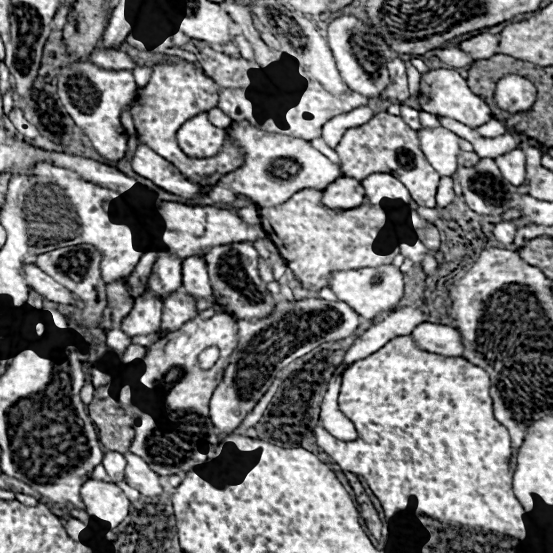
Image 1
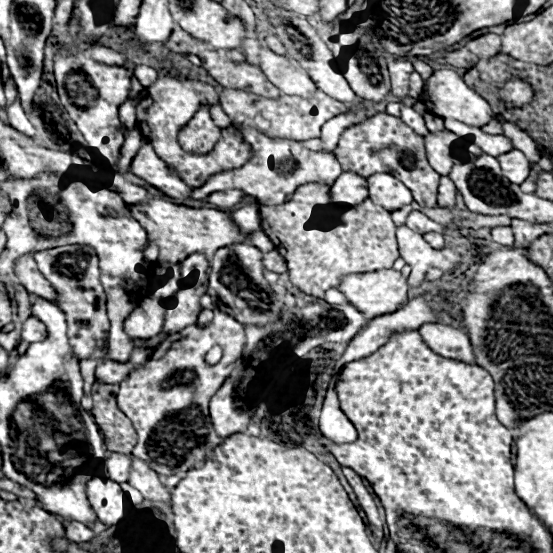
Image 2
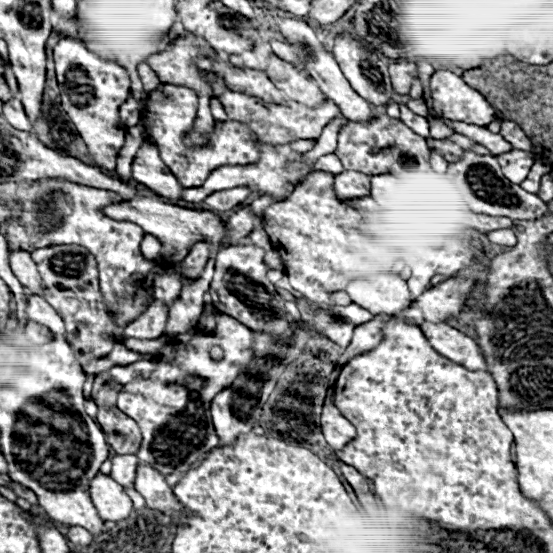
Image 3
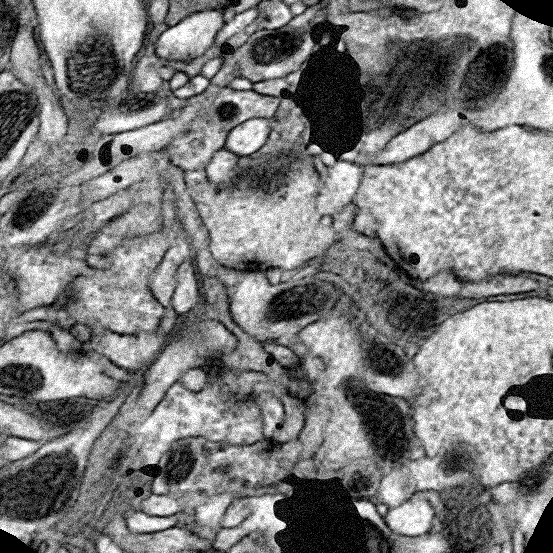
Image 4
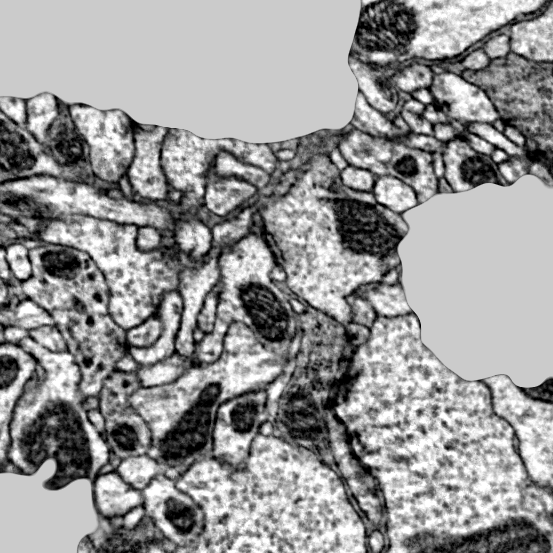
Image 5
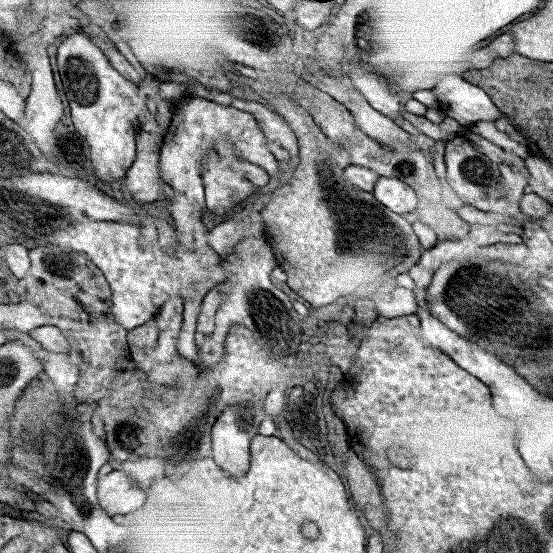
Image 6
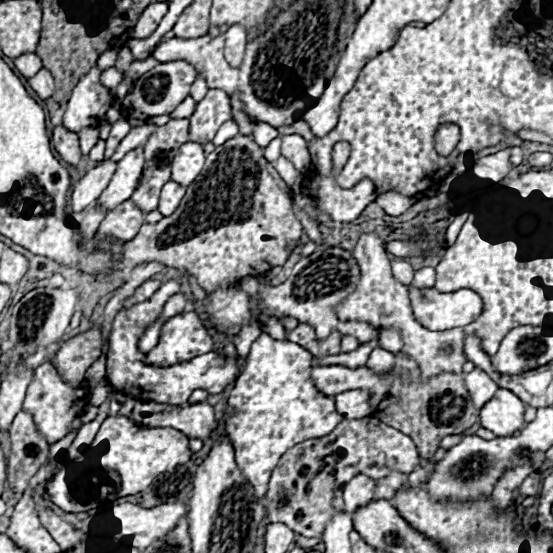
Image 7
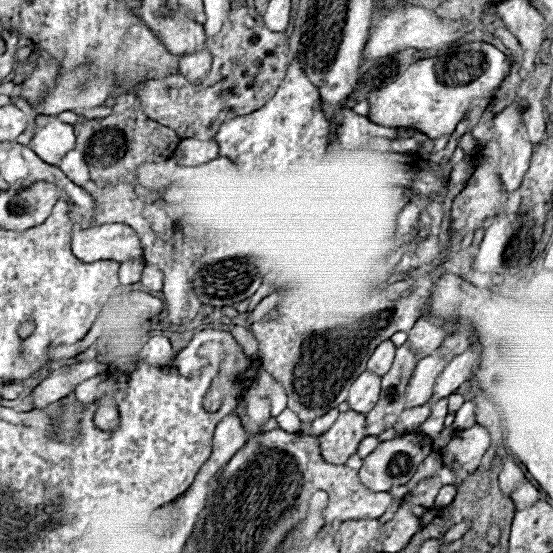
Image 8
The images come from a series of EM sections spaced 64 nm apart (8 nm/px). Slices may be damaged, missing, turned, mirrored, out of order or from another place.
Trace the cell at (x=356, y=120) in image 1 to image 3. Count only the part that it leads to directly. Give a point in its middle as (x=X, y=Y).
(x=328, y=143)

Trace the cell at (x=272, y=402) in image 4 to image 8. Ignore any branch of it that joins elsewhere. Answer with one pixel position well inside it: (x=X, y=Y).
(x=193, y=153)

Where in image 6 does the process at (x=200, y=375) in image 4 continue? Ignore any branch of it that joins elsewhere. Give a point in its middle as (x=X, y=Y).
(x=149, y=232)

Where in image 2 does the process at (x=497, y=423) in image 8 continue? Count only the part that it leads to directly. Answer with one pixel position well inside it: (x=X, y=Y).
(x=400, y=71)

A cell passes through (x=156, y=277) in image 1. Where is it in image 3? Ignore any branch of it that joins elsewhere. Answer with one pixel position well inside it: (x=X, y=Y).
(x=167, y=289)

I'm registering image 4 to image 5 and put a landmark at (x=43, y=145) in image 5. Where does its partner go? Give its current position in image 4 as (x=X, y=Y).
(x=61, y=436)

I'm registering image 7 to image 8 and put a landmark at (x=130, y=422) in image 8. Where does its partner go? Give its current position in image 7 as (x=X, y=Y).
(x=422, y=130)

